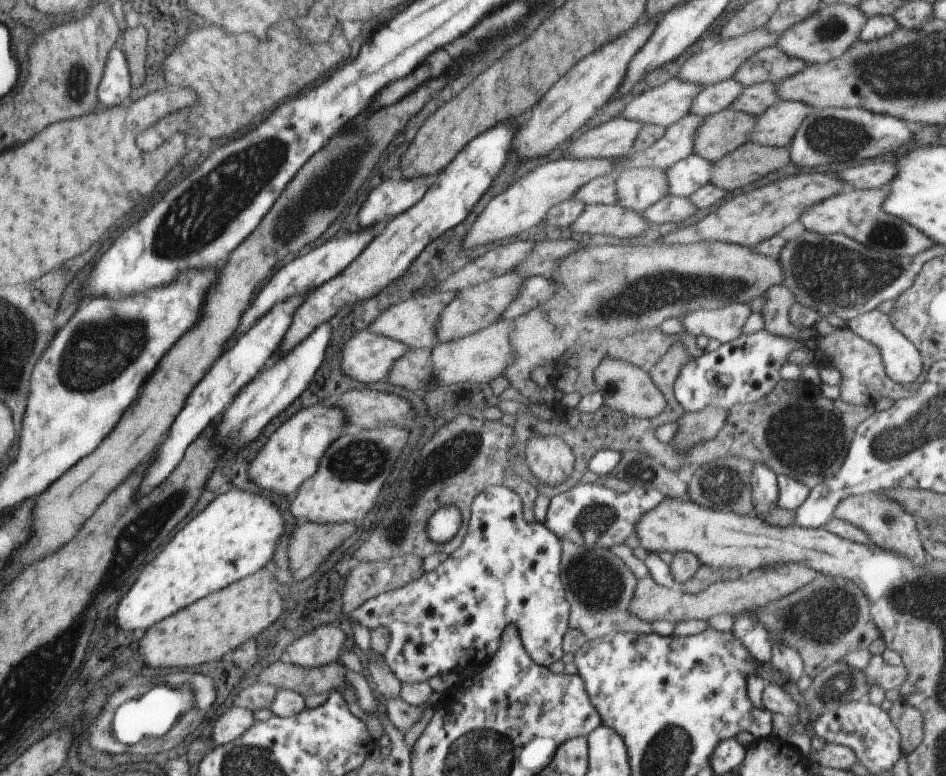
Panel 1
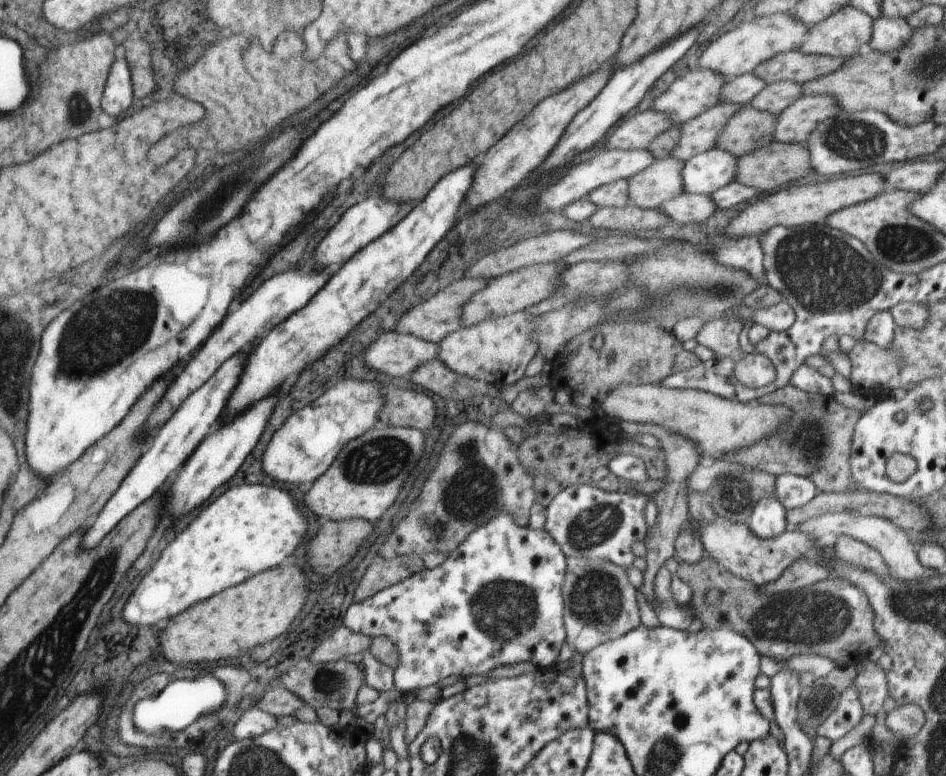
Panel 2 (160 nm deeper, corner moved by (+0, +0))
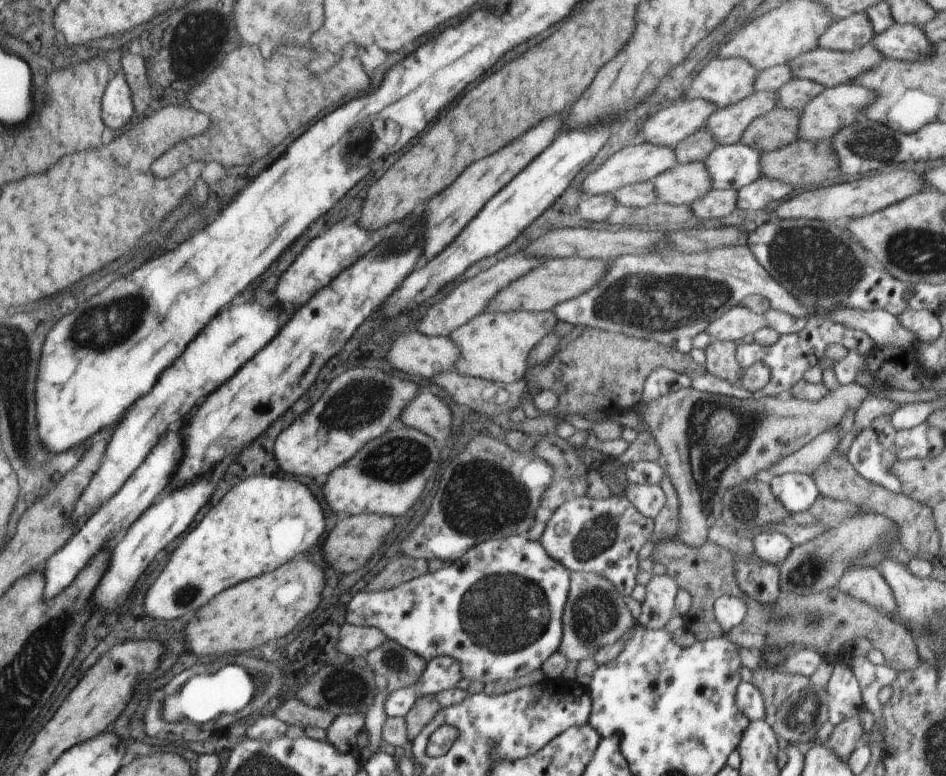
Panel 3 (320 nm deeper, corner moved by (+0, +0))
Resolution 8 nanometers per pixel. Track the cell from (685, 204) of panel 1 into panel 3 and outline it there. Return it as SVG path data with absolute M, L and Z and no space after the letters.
M712 189L706 196L693 202L690 207L700 221L723 219L736 210L738 196L739 192L736 189Z

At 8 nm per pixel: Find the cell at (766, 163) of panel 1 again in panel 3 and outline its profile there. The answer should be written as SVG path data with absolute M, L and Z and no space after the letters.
M798 140L788 146L763 153L760 164L763 176L791 184L801 190L807 186L822 184L826 180L834 180L843 174L838 160L838 155L830 142Z

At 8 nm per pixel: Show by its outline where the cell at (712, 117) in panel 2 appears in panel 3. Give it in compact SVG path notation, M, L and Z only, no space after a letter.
M756 91L737 103L718 109L708 118L704 129L714 135L717 146L740 142L741 136L752 121L778 106L777 92Z

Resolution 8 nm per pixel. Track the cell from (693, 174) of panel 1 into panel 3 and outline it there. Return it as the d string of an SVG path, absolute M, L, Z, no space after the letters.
M738 142L716 147L704 157L703 163L710 173L714 189L739 191L763 176L761 156L759 150Z

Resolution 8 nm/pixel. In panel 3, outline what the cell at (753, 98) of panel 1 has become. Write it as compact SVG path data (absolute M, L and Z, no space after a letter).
M796 77L778 90L777 104L780 108L802 110L824 89L826 88L813 80Z

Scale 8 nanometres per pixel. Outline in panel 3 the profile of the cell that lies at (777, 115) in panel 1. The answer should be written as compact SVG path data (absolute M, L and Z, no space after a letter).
M850 83L824 89L802 109L799 126L800 140L832 140L841 128L855 123L859 113L864 113L863 111L875 101L876 97L877 94L873 90Z

